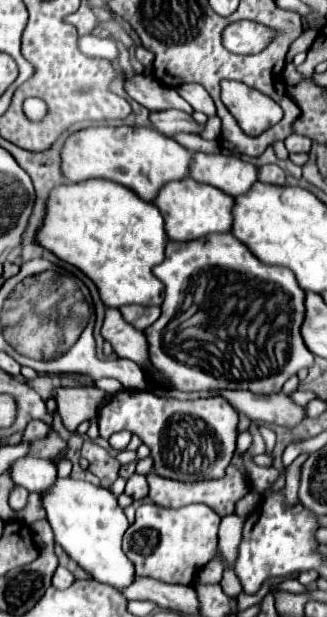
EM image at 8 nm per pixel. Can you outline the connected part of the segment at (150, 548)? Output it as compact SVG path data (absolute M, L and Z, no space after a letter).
M144 502L138 506L136 520L128 526L122 538L122 550L136 566L138 576L148 576L168 584L192 584L196 574L214 556L218 526L220 516L204 504L190 504L174 510L162 508L154 502Z

